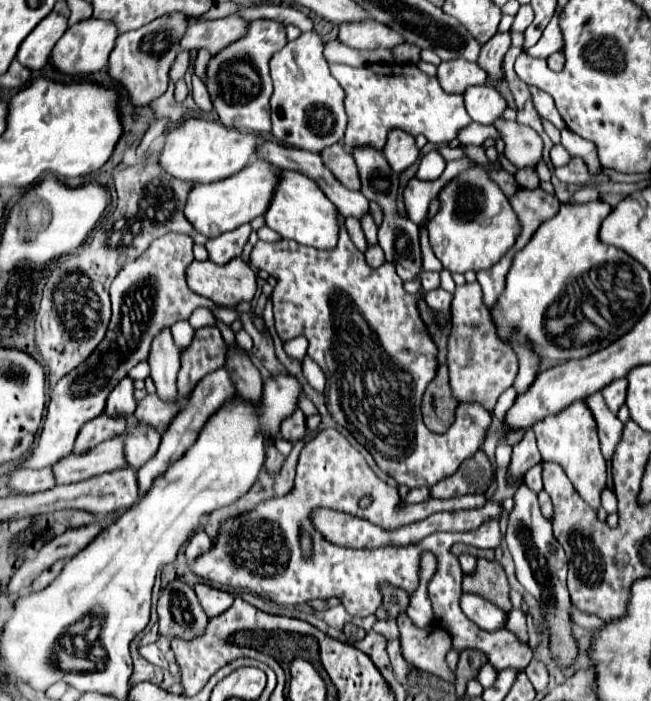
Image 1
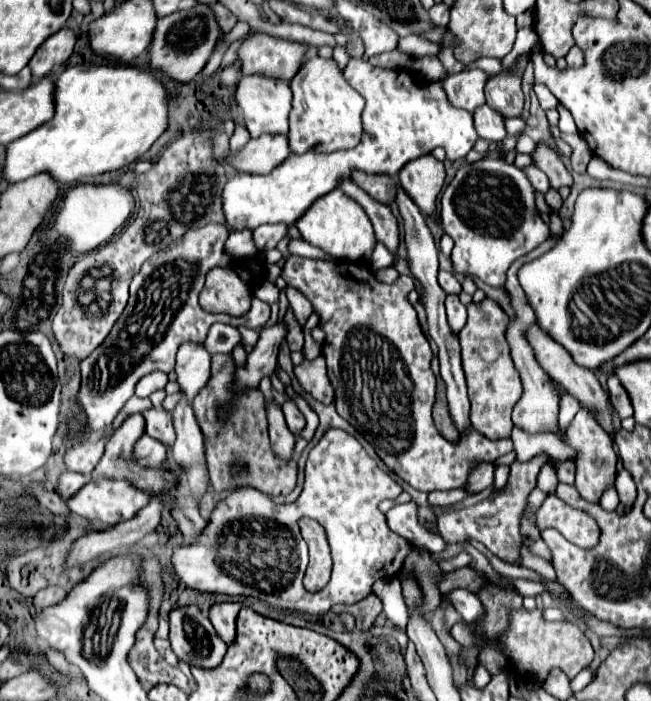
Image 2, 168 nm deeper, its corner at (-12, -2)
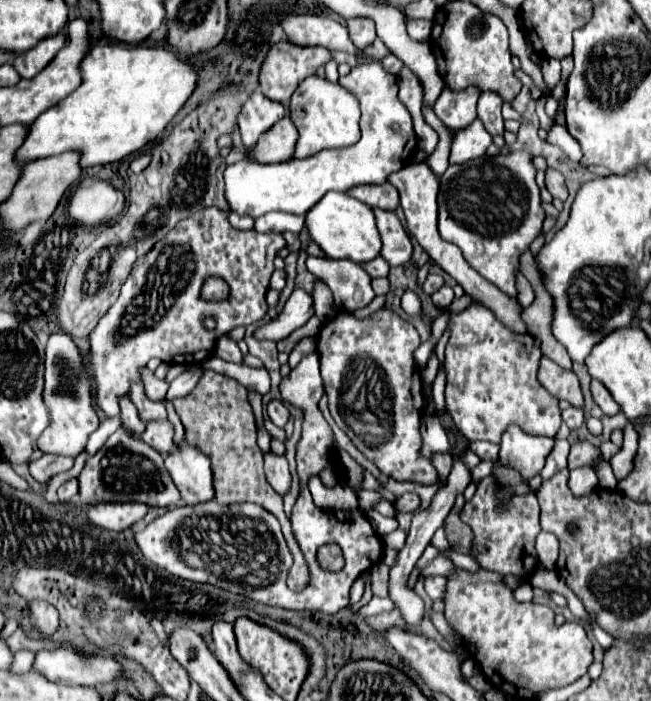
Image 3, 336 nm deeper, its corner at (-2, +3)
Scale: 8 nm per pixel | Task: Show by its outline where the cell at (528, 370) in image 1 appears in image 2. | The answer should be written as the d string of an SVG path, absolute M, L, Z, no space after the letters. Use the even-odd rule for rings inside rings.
M548 239L544 241L540 247L536 247L534 251L530 251L528 255L516 259L512 263L512 267L508 269L508 281L506 281L506 291L512 295L512 307L516 307L516 319L510 321L510 329L508 329L508 341L512 343L512 359L524 379L524 395L520 399L520 403L516 403L514 411L512 411L512 421L518 429L526 431L526 433L554 433L554 435L560 435L560 429L558 429L558 399L556 399L556 389L552 387L552 383L548 383L548 373L536 363L536 357L532 355L532 347L528 347L528 343L524 341L524 327L532 321L536 321L536 315L534 315L534 309L532 305L528 303L526 299L526 293L524 289L520 287L520 281L518 281L518 269L528 263L528 261L534 261L538 259L540 255L544 255L550 247L556 245L556 239Z

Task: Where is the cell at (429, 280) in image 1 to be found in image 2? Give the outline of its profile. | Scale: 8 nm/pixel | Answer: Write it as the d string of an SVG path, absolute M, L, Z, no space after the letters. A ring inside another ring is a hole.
M440 271L438 273L438 281L440 281L440 287L446 291L446 293L460 293L462 291L462 285L460 281L456 279L456 275L452 271Z

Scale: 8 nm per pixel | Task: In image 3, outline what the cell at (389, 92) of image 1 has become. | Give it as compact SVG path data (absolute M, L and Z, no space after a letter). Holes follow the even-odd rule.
M374 60L354 66L346 76L340 76L338 82L348 88L360 102L360 140L354 146L320 150L318 154L302 160L292 158L290 162L278 164L242 160L228 166L224 172L225 197L232 212L252 218L274 210L306 214L330 190L346 192L358 184L382 184L392 172L406 166L406 162L412 158L412 152L416 150L416 132L410 112L398 100L396 76L388 74L380 66L380 60Z

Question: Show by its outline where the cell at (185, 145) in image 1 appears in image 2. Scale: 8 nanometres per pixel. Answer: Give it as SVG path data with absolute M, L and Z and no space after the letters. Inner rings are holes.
M262 135L260 139L250 139L248 145L236 153L228 155L228 163L242 173L268 173L278 167L290 155L286 135Z

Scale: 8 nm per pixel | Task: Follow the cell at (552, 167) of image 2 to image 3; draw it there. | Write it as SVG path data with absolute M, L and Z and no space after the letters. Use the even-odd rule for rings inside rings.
M548 168L546 170L546 188L548 188L548 192L554 198L560 198L560 200L566 200L568 198L564 176L558 170L554 170L554 168Z

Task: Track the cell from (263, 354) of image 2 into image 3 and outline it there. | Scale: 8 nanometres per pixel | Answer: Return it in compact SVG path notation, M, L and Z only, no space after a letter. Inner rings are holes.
M294 290L288 302L284 304L284 310L270 322L258 326L254 330L254 338L258 340L282 340L290 336L296 328L304 326L310 316L314 314L312 308L312 296L304 290Z

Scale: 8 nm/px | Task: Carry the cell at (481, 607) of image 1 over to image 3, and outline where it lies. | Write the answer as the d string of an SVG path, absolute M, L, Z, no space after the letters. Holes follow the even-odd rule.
M430 576L430 578L426 578L426 594L432 600L444 600L446 582L448 582L446 576Z

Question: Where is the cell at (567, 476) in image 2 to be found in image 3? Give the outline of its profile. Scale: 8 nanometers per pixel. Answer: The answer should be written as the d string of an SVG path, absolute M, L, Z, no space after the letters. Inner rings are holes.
M576 442L572 448L570 448L570 458L568 458L568 470L574 470L578 466L592 466L596 456L600 454L600 450L588 442Z

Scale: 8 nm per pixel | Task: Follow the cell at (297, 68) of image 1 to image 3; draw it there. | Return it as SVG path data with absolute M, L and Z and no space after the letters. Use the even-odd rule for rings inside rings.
M312 74L298 84L298 90L294 90L290 98L290 118L294 118L294 126L298 126L298 146L294 148L294 158L306 158L324 148L352 146L360 138L358 100L344 86L330 82L320 74Z

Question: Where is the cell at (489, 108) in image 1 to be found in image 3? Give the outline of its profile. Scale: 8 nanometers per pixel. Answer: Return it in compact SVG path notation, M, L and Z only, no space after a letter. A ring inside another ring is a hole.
M476 118L466 130L460 130L454 136L450 150L450 164L462 164L482 156L490 144L492 144L492 136L482 126L482 120Z

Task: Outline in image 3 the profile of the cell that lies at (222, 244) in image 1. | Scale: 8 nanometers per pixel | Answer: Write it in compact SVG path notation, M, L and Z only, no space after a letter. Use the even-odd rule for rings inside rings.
M268 212L254 222L256 232L300 232L304 228L304 216L284 214L284 212Z

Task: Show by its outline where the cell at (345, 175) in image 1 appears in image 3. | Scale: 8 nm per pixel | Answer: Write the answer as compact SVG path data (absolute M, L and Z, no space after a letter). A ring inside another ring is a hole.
M384 182L382 186L356 186L348 192L352 198L368 204L368 206L376 206L382 210L396 210L398 206L398 192L390 182Z

